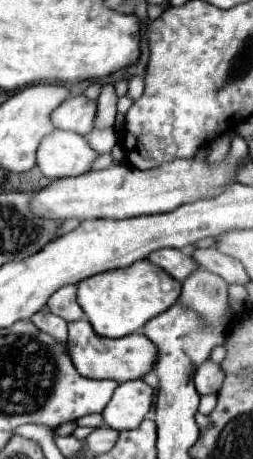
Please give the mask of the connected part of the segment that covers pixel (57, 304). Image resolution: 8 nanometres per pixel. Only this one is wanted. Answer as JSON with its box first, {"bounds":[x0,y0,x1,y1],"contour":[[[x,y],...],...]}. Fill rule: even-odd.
{"bounds":[47,284,83,322],"contour":[[[67,284],[63,288],[59,288],[47,302],[49,310],[57,316],[61,316],[63,320],[67,322],[75,322],[75,320],[81,320],[83,318],[83,310],[81,306],[77,304],[75,300],[75,290],[77,286],[75,284]]]}

